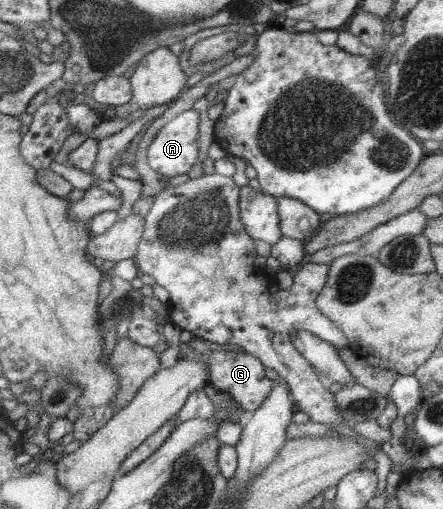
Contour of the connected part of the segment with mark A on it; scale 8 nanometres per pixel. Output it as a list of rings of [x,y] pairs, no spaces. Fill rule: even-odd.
[[[184,110],[153,136],[146,148],[147,165],[158,174],[186,174],[198,158],[198,112]]]

